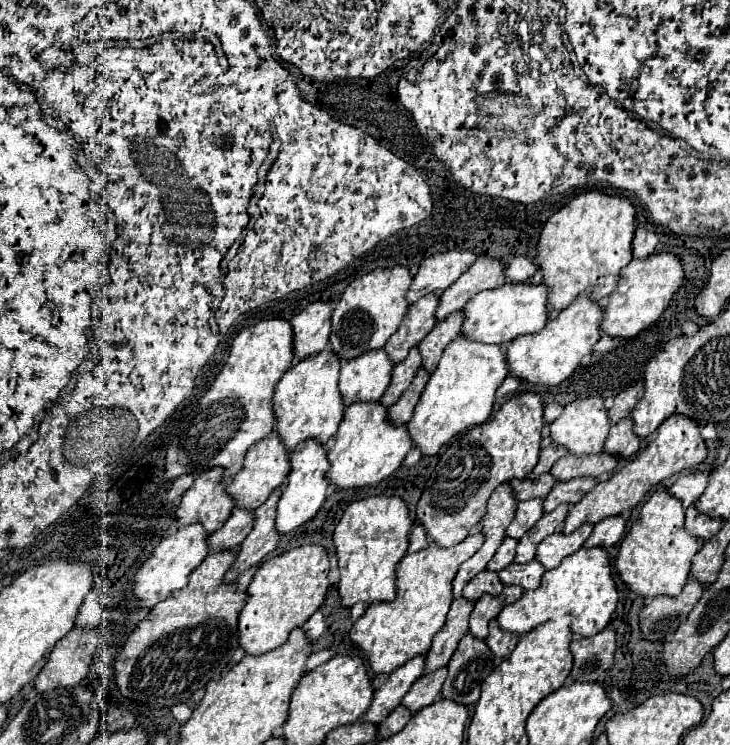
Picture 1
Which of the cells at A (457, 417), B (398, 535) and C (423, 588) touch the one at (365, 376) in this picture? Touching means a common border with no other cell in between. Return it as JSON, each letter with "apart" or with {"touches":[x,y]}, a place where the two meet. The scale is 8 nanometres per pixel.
{"A":"apart","B":"apart","C":"apart"}

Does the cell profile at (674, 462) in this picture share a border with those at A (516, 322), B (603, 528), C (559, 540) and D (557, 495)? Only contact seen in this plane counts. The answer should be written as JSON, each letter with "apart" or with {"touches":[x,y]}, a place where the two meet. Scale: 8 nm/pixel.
{"A":"apart","B":{"touches":[607,517]},"C":{"touches":[577,527]},"D":{"touches":[585,495]}}

